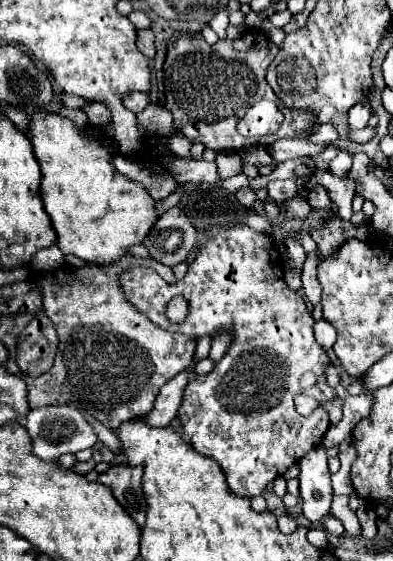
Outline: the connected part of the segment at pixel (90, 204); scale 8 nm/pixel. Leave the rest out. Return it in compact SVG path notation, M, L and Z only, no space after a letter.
M35 113L31 121L29 139L33 143L35 157L43 173L41 199L57 231L57 247L65 255L75 255L85 263L97 263L103 267L117 263L123 255L127 255L129 247L143 243L143 239L159 219L155 211L155 201L143 185L127 179L115 169L113 155L103 143L87 139L81 129L77 129L69 119L57 113Z

